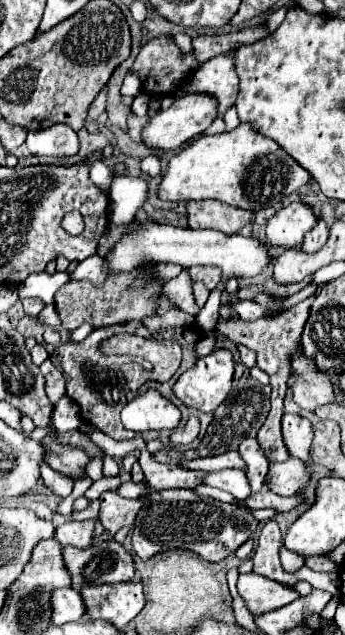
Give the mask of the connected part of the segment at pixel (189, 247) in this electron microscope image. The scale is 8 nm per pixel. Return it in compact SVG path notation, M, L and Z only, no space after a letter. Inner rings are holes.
M142 222L140 226L136 226L136 232L126 234L116 248L108 254L108 258L100 258L90 256L82 262L78 262L78 266L70 272L70 278L73 280L90 280L96 286L102 286L102 282L106 280L108 274L118 274L118 272L128 272L134 270L146 262L152 264L160 264L160 262L174 262L180 264L182 268L190 268L190 266L218 266L222 270L222 282L218 284L216 290L210 292L210 298L206 302L206 306L200 310L200 314L196 316L196 322L204 328L204 330L214 330L216 324L216 316L218 316L218 304L220 304L220 294L224 292L224 284L228 278L232 276L256 276L260 274L260 270L270 262L270 254L266 252L266 246L256 240L256 238L244 238L244 236L228 236L216 230L192 230L192 228L174 228L170 224L158 224L158 222Z

